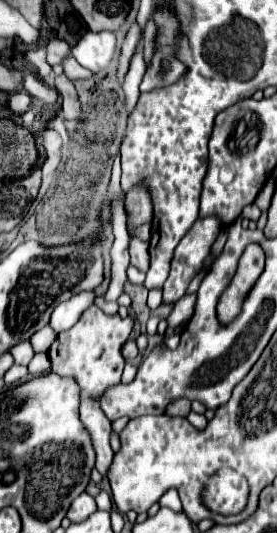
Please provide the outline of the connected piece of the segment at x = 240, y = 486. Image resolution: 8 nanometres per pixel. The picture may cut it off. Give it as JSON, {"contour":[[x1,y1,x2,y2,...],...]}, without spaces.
{"contour":[[235,469,217,471,203,487,203,505,219,515,237,515,247,507,249,481]]}

